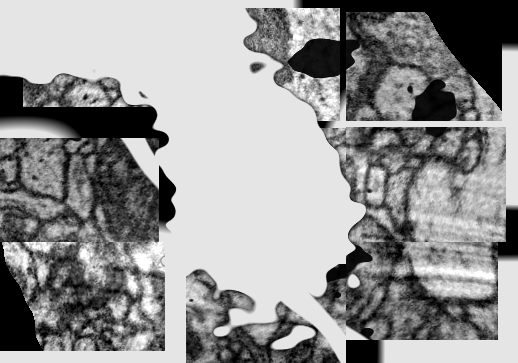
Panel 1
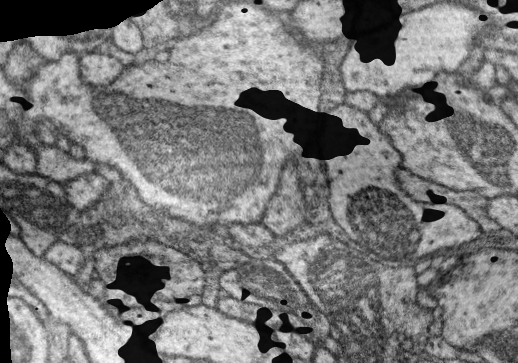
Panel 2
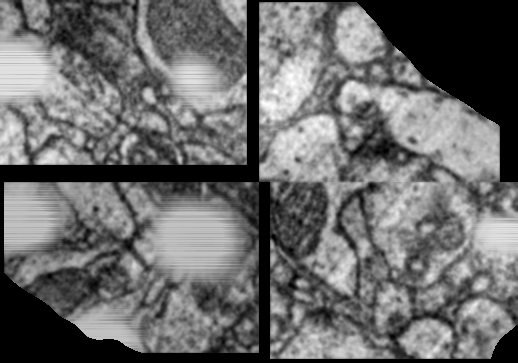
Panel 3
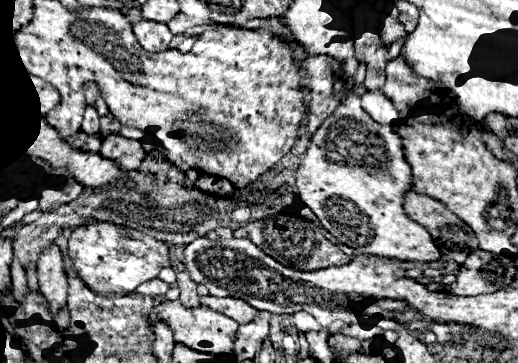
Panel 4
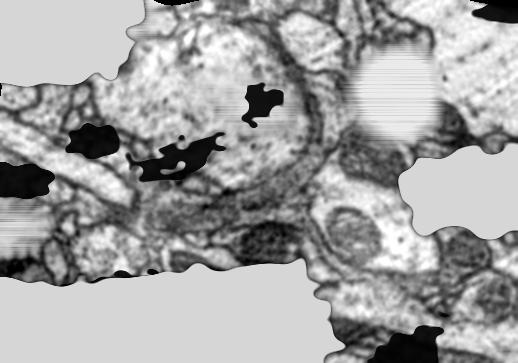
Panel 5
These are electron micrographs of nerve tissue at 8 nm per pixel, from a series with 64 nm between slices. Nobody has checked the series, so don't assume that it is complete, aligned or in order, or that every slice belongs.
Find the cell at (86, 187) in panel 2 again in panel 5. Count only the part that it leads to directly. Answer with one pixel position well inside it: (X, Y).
(119, 157)

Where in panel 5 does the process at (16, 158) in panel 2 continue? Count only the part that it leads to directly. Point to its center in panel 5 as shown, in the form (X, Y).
(13, 93)

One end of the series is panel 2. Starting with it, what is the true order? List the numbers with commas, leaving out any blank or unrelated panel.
2, 3, 1, 4, 5

